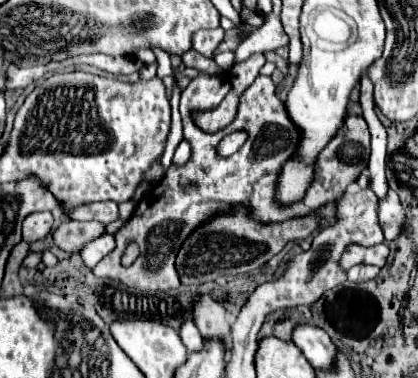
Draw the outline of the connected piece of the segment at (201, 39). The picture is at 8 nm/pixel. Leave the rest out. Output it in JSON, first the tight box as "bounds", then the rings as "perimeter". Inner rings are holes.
{"bounds":[192,29,224,59],"perimeter":[[[206,29],[206,31],[198,31],[192,39],[192,47],[202,53],[204,57],[212,59],[214,57],[214,47],[220,45],[220,41],[224,39],[224,29]]]}

